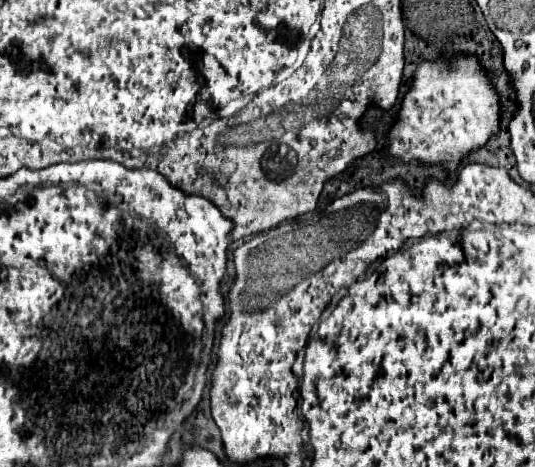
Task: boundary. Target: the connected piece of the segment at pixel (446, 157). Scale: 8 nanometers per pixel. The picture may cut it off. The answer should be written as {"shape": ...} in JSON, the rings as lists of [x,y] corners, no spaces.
{"shape":[[[457,54],[451,62],[421,62],[415,70],[411,92],[405,96],[401,104],[401,112],[397,116],[397,124],[389,132],[389,158],[397,158],[403,162],[421,160],[425,164],[443,164],[451,174],[459,166],[461,158],[465,158],[473,148],[483,146],[489,136],[499,132],[499,102],[495,88],[487,82],[487,70],[479,66],[475,56]]]}

